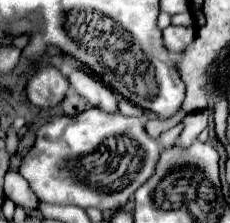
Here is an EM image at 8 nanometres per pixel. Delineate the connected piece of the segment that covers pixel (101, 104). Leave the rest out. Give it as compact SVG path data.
M76 70L76 72L72 72L68 76L68 82L78 94L82 94L88 100L88 104L92 104L92 106L96 106L100 110L108 110L108 112L116 110L114 92L104 82L94 78L90 72Z

